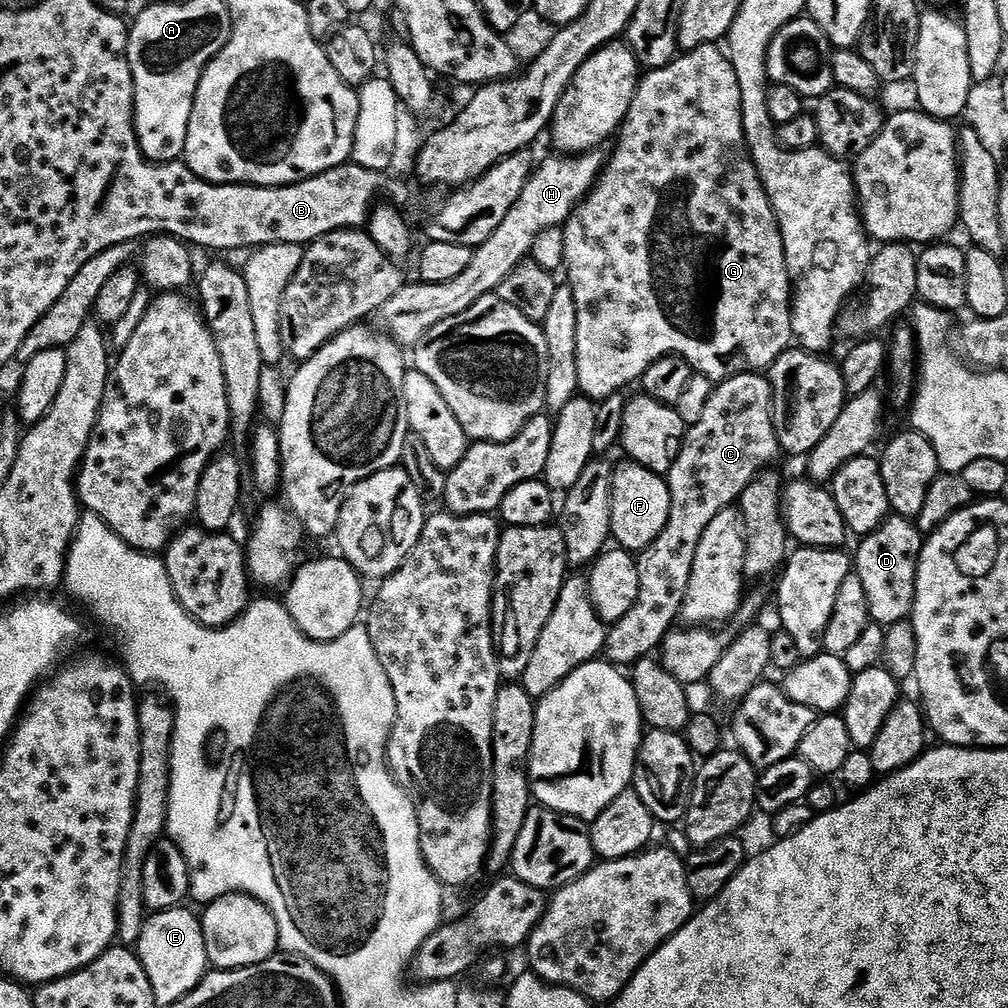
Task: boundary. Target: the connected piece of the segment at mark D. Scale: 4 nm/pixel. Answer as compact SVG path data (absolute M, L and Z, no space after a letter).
M889 518L877 532L863 537L854 552L854 579L863 592L873 625L891 626L907 621L915 588L916 558L922 547L921 537L908 518Z

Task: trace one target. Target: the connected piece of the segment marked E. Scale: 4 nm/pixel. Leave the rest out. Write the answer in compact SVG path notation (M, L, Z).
M181 906L165 912L152 912L145 919L140 935L138 955L148 985L152 987L152 997L160 1006L170 1006L193 992L210 971L201 917L186 909Z

